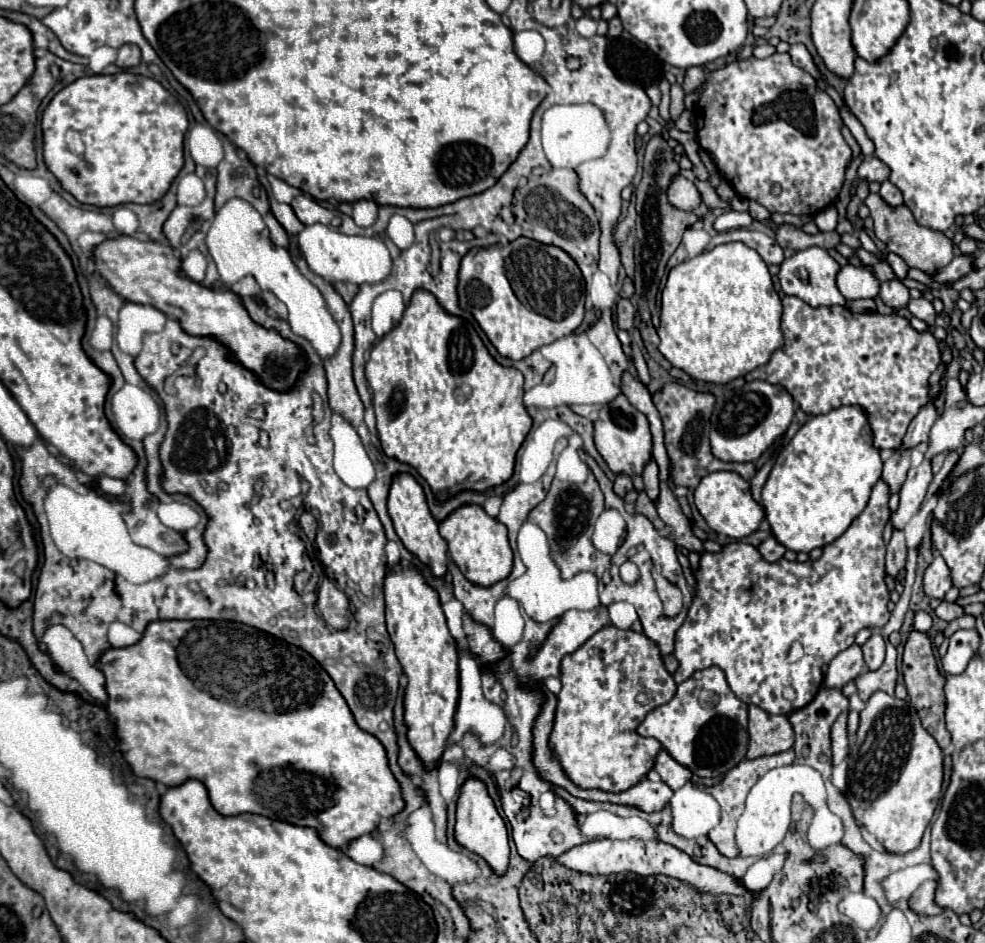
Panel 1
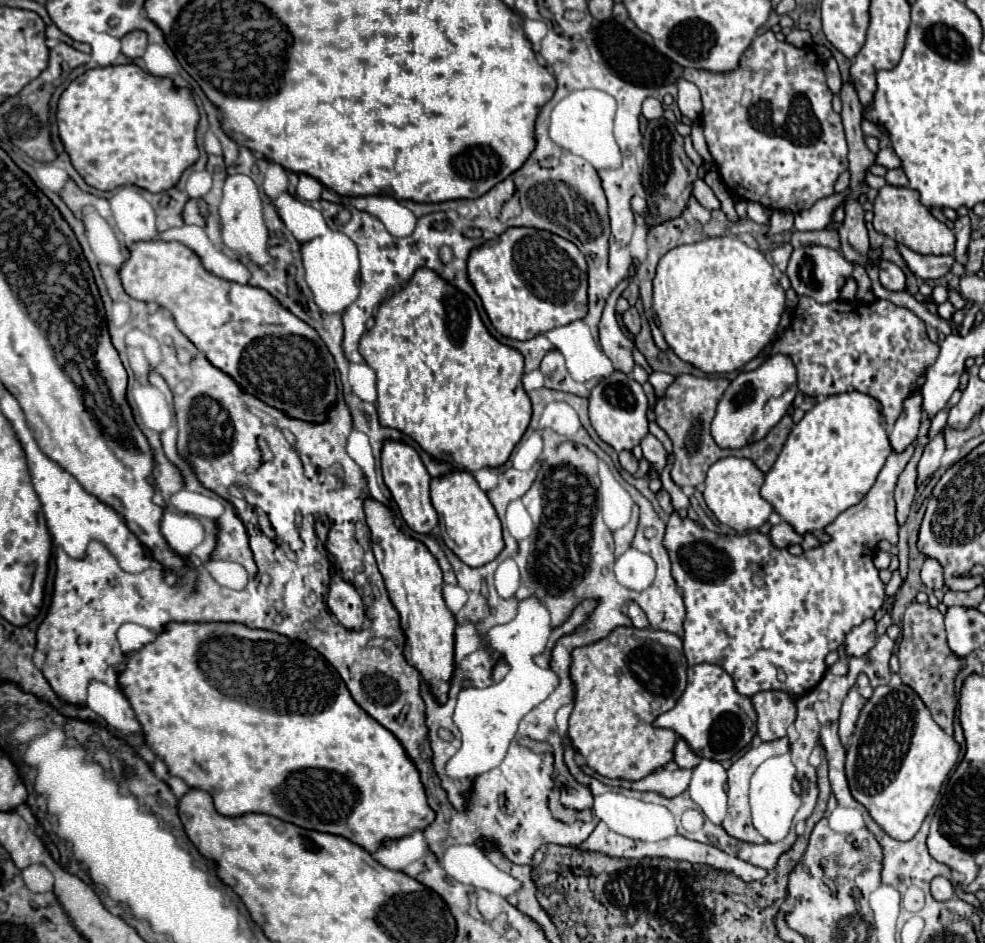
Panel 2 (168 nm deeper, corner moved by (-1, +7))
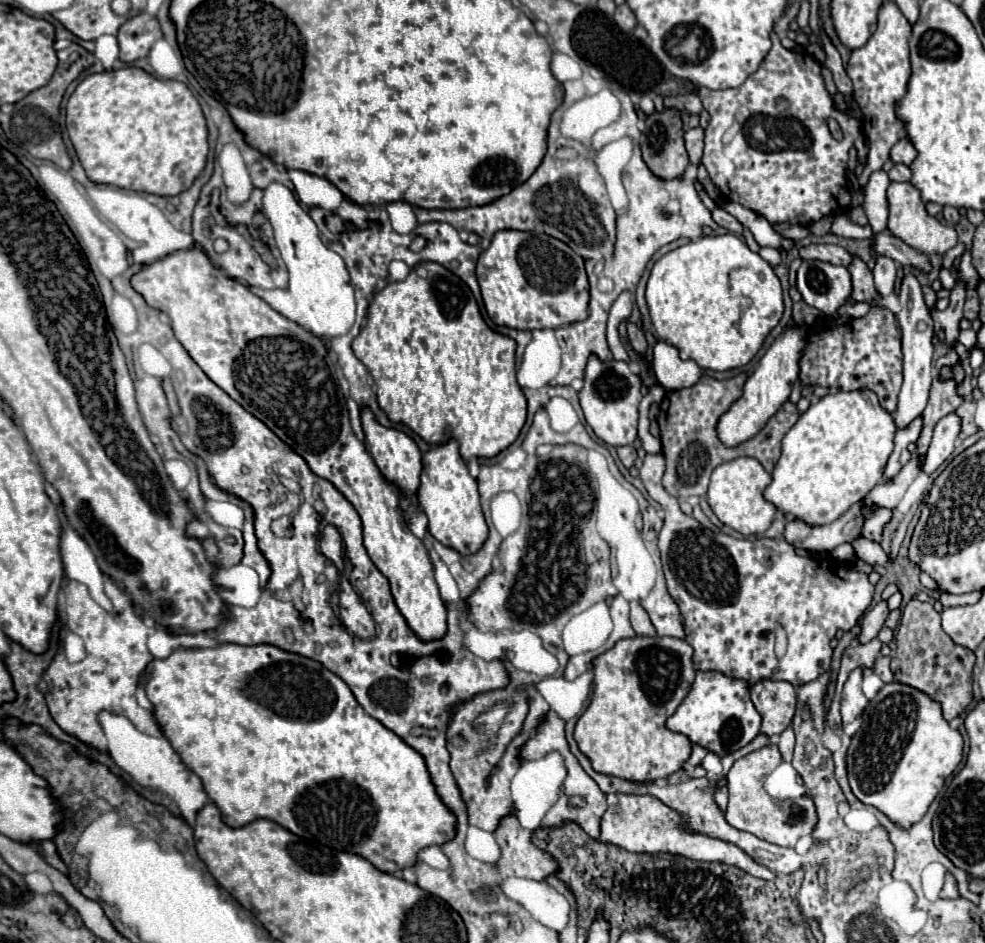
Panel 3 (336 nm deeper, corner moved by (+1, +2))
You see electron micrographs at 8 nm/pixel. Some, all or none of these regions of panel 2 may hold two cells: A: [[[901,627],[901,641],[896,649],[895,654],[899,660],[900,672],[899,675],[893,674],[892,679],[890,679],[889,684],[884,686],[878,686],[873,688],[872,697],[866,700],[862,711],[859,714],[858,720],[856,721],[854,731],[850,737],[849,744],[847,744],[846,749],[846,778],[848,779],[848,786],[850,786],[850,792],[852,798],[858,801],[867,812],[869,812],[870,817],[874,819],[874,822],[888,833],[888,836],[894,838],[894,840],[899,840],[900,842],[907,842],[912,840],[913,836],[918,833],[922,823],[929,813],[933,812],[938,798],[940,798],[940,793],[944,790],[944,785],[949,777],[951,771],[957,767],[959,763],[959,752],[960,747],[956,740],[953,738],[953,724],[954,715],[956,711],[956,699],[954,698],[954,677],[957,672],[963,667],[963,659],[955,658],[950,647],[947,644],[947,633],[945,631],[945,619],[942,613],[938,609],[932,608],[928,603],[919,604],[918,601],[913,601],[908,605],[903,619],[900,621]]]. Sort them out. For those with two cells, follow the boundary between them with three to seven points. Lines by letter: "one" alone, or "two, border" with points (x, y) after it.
A: two, border (899, 675), (901, 681), (919, 697), (931, 717), (951, 734)

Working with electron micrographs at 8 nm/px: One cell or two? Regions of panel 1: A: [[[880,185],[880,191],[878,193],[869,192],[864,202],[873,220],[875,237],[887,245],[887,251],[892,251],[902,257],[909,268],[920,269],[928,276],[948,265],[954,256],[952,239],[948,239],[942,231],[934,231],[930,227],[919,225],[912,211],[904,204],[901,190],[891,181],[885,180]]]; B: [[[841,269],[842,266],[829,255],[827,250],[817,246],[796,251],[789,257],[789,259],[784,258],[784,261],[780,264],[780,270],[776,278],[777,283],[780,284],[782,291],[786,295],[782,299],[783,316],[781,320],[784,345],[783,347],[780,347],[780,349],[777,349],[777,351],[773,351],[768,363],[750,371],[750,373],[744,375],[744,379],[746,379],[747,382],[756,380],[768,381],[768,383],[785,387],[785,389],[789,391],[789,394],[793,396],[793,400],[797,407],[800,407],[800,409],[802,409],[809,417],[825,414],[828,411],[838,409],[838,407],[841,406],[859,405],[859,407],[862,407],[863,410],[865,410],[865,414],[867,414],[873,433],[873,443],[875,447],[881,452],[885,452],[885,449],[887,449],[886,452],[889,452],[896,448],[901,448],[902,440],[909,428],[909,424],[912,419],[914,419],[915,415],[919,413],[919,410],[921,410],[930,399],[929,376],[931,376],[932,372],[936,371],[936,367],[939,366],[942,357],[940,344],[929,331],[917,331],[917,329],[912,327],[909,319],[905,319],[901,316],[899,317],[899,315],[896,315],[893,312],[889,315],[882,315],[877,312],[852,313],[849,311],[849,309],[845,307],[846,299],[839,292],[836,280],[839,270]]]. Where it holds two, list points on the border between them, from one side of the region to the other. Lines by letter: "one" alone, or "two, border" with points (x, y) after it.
A: two, border (878, 193), (892, 206), (903, 204)
B: two, border (786, 296), (796, 296), (812, 306), (844, 306)

